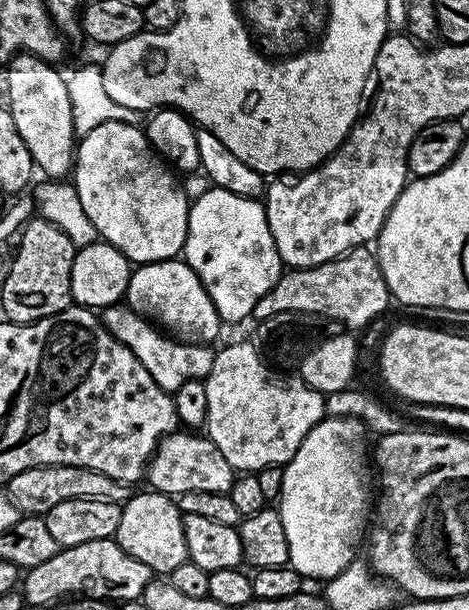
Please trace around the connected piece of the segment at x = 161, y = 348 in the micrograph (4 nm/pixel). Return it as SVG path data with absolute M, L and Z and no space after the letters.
M125 303L109 305L108 308L101 310L102 325L107 329L117 341L124 343L140 363L144 363L144 368L148 370L148 375L160 383L160 387L168 394L175 394L178 388L189 381L202 381L212 371L215 350L210 345L191 345L188 341L180 341L167 335L161 328L155 327L147 318L139 315L135 309L131 309Z

